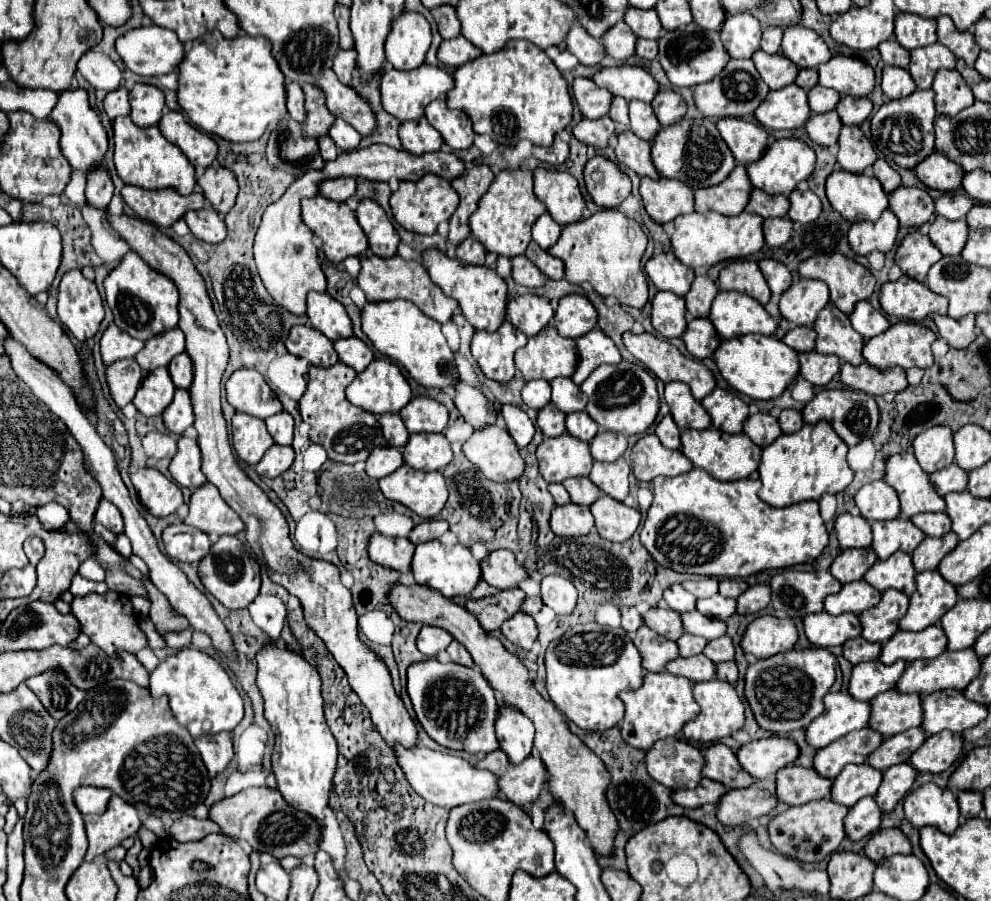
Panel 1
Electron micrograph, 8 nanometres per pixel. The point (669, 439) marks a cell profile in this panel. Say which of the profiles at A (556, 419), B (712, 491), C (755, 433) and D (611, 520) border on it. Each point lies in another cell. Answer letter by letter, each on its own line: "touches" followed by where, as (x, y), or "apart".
A: apart
B: apart
C: apart
D: apart

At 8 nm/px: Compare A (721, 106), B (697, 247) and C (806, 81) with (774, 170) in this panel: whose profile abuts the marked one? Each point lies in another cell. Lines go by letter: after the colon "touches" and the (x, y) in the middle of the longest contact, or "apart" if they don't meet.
A: apart
B: apart
C: apart

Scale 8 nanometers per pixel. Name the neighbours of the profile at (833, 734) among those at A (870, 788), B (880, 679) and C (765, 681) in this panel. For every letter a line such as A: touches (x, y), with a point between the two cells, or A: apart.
A: apart
B: touches (856, 698)
C: touches (820, 714)

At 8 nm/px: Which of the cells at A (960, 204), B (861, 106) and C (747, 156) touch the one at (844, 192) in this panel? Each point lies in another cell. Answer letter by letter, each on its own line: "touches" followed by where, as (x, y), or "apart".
A: apart
B: apart
C: apart

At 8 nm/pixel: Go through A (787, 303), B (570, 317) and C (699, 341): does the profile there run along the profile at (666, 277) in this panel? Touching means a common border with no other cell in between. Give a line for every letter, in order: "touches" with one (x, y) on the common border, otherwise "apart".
A: apart
B: apart
C: apart

